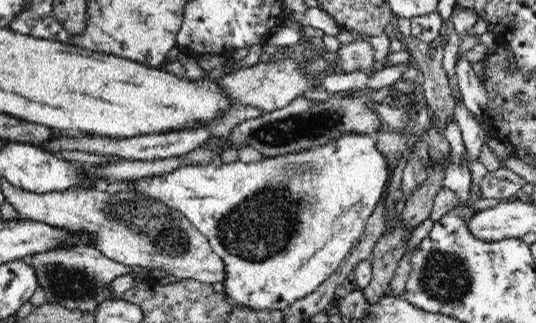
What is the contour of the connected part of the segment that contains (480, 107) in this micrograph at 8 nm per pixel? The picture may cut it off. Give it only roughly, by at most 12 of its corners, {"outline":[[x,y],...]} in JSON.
{"outline":[[470,62],[455,72],[464,105],[474,116],[488,108],[487,90]]}

